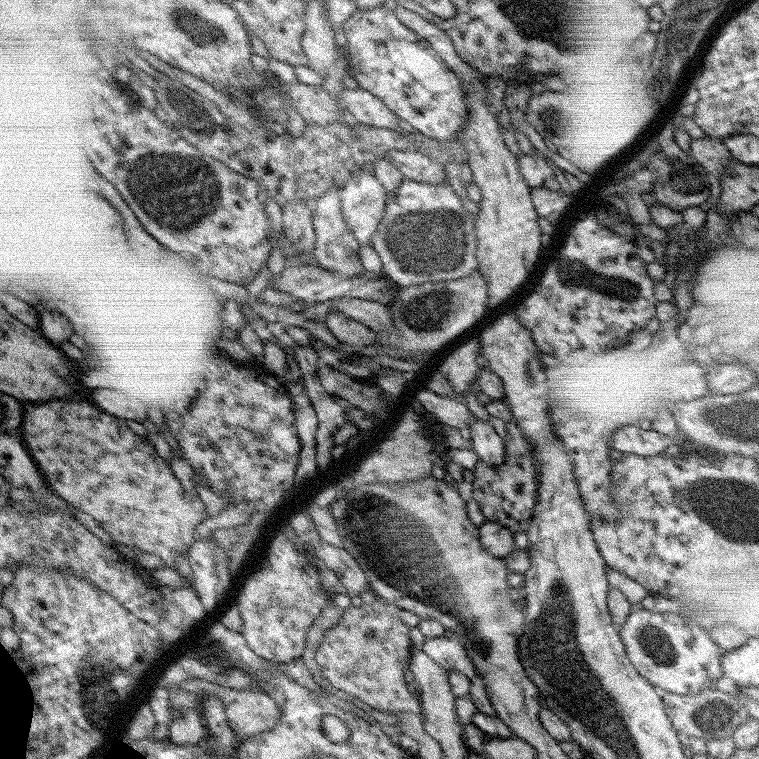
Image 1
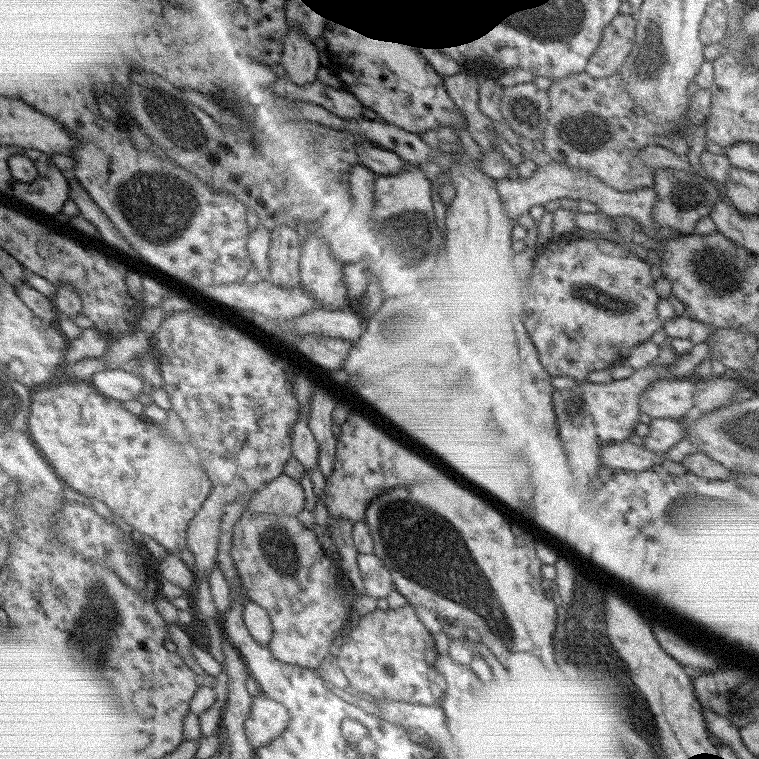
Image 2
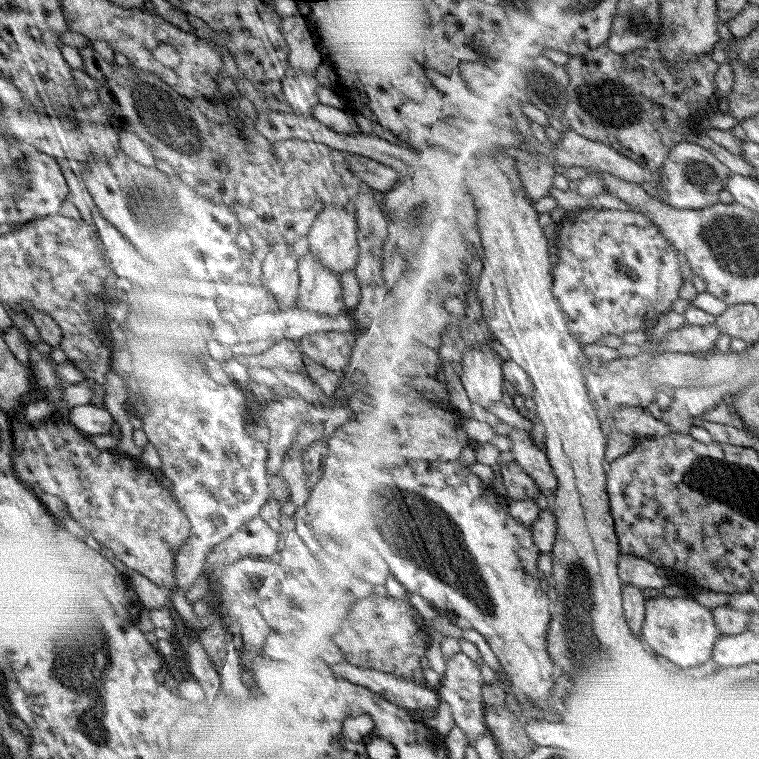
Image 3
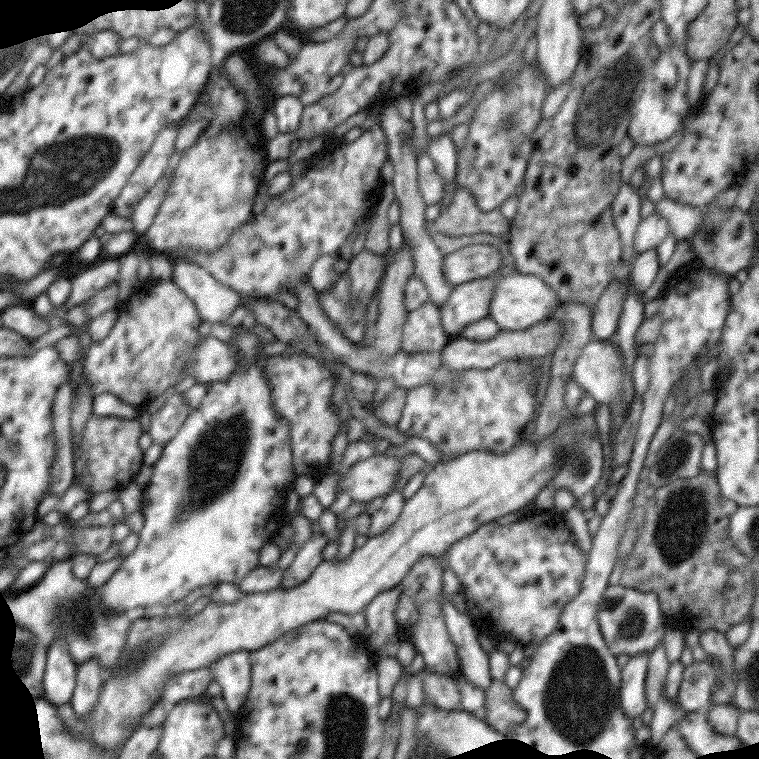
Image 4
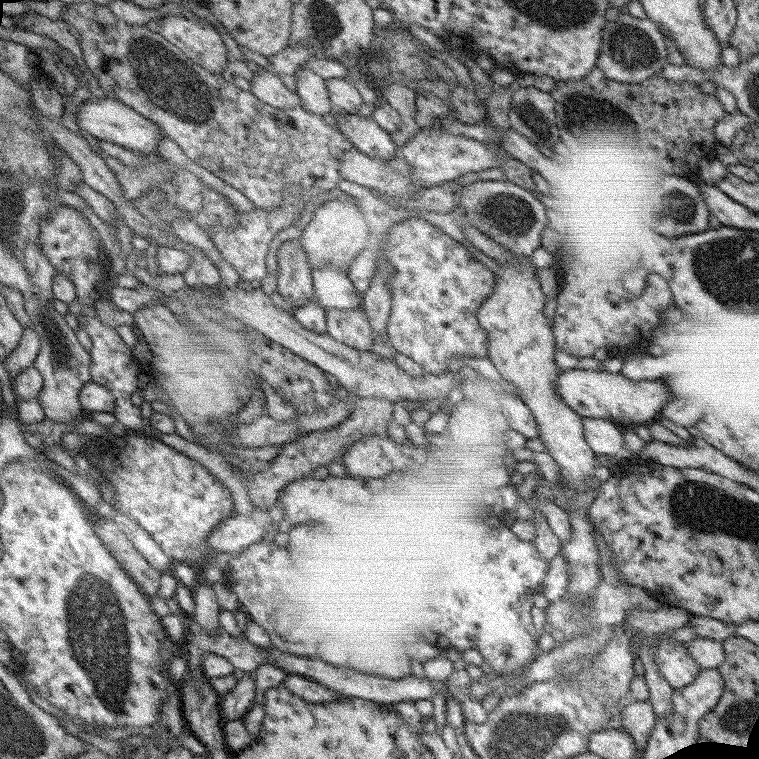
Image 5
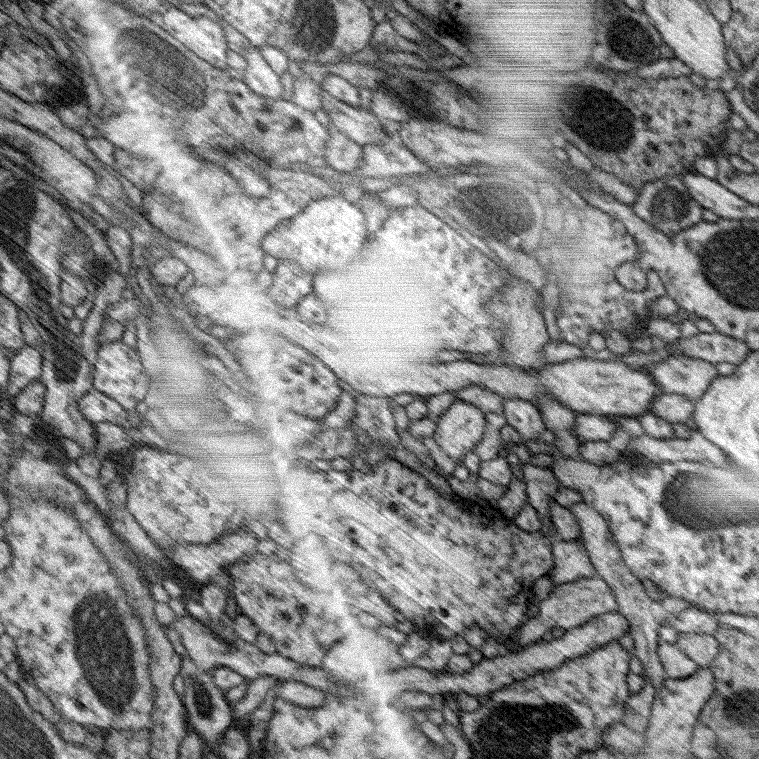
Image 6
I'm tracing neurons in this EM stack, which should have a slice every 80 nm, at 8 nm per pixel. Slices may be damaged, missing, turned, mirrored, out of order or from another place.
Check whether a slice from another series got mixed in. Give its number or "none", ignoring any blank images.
none

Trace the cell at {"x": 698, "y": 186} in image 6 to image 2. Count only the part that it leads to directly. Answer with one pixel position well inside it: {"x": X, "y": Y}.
{"x": 749, "y": 231}

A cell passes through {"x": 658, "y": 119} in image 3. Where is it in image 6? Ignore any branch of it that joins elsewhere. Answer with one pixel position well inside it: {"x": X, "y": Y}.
{"x": 641, "y": 130}

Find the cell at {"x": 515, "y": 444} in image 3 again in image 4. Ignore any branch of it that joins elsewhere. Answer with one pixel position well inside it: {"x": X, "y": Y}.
{"x": 309, "y": 557}

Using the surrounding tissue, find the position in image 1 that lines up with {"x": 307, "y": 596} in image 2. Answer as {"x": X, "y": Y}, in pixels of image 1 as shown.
{"x": 278, "y": 589}

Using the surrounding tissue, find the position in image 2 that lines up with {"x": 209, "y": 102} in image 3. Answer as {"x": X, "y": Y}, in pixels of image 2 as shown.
{"x": 216, "y": 95}

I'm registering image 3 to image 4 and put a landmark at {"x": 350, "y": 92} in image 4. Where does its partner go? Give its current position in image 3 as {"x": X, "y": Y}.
{"x": 85, "y": 357}

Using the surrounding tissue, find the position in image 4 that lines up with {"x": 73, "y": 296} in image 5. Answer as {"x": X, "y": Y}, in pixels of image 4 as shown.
{"x": 378, "y": 62}

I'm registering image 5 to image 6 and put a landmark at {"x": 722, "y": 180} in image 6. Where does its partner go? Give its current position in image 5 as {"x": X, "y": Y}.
{"x": 726, "y": 188}

